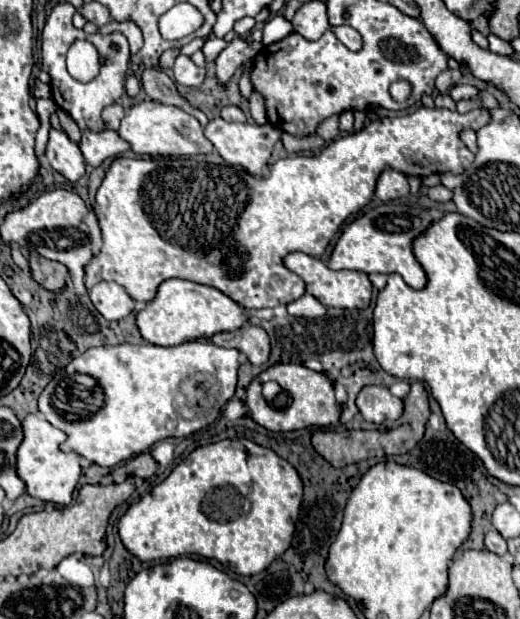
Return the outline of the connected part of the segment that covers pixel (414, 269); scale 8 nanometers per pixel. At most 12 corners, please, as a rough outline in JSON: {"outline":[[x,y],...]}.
{"outline":[[383,203],[341,233],[331,269],[427,275],[413,241],[435,219]]}

